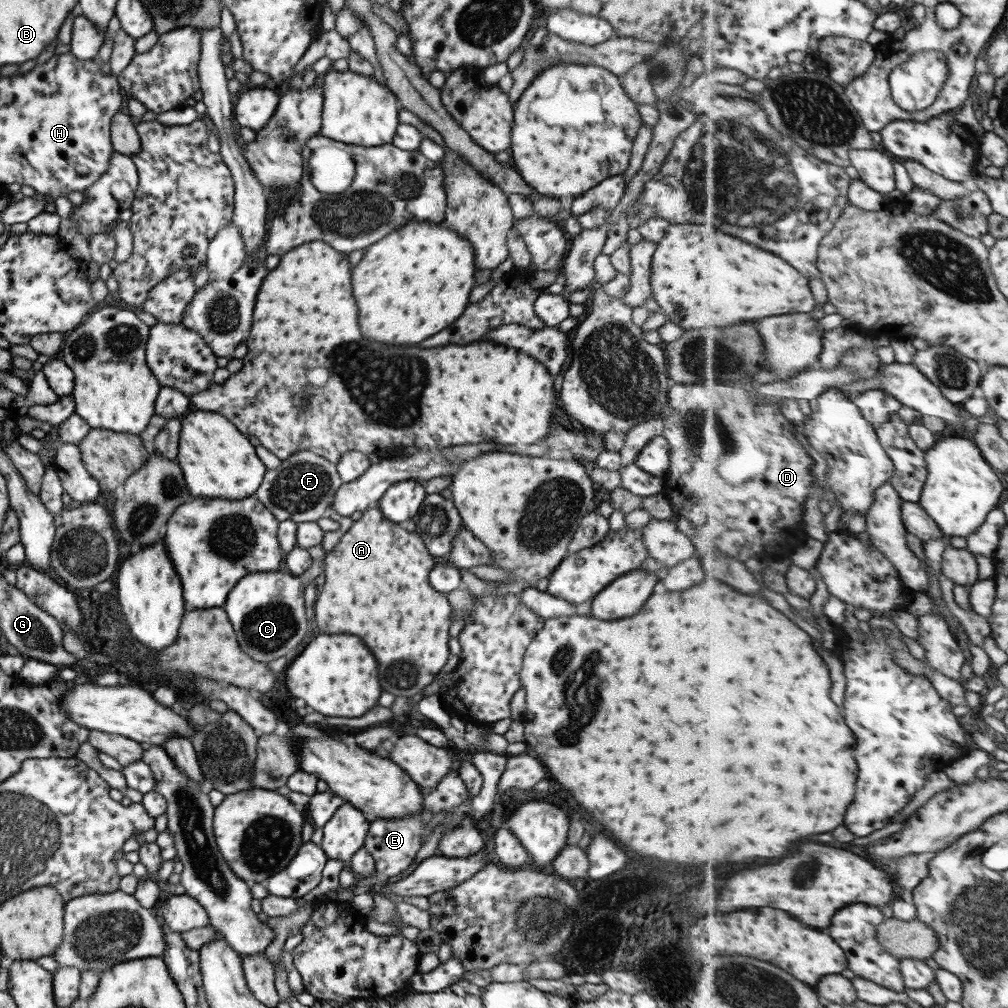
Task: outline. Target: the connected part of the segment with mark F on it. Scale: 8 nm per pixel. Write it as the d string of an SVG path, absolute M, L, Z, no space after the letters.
M305 450L294 452L276 468L266 470L253 496L278 520L293 522L317 521L325 516L337 487L343 482L336 466L315 453Z

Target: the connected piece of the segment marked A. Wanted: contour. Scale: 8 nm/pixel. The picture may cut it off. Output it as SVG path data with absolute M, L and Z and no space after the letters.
M369 506L353 517L349 529L333 548L324 554L323 586L314 598L315 624L321 632L325 630L327 634L343 632L359 636L377 660L379 688L393 696L409 698L423 690L427 684L431 684L433 676L441 670L450 653L447 632L451 608L446 595L435 592L427 582L427 574L433 565L433 557L417 533L408 532L399 523L390 522L375 506Z

